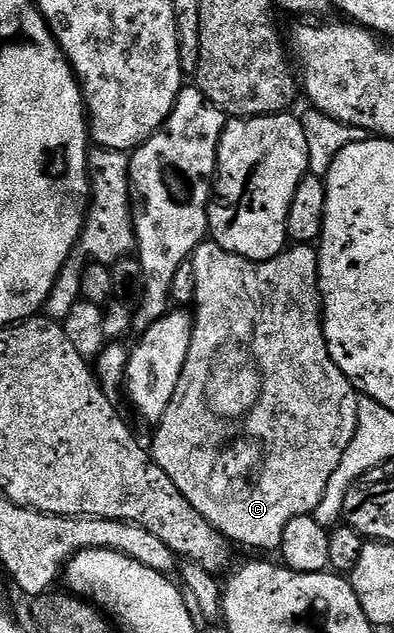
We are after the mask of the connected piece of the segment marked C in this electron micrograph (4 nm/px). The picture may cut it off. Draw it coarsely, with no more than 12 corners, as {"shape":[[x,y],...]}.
{"shape":[[194,250],[152,456],[235,546],[311,516],[360,394],[318,251]]}

